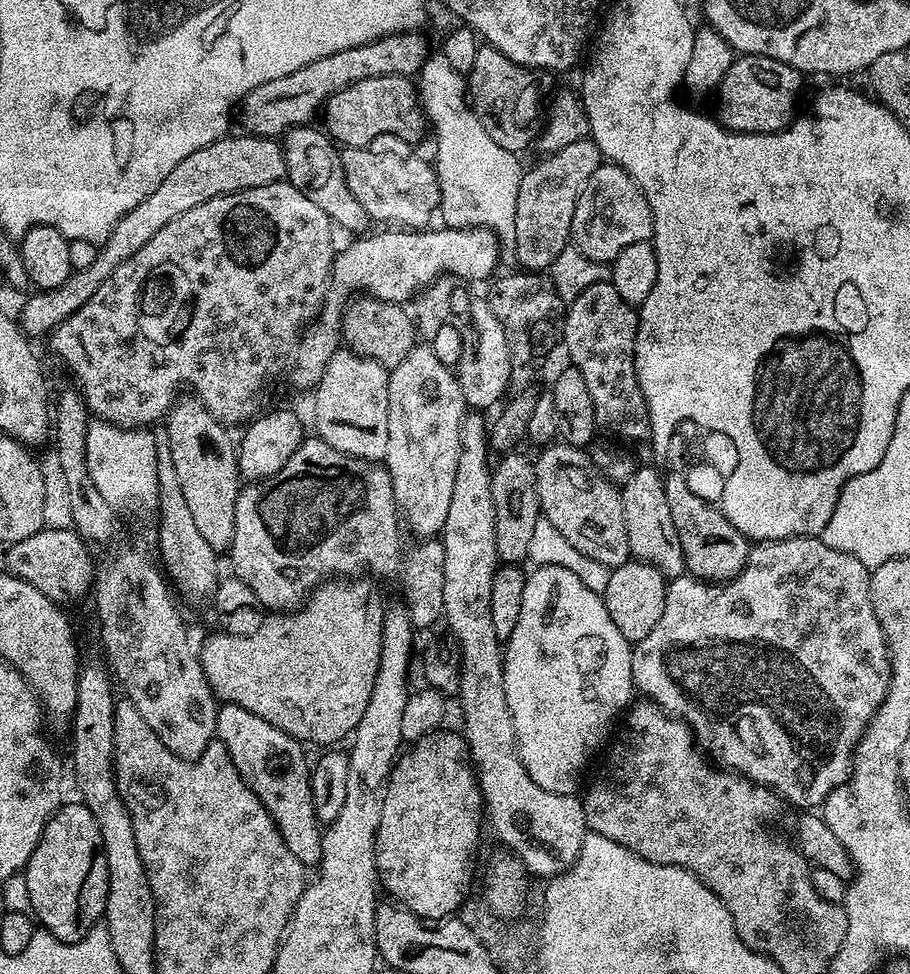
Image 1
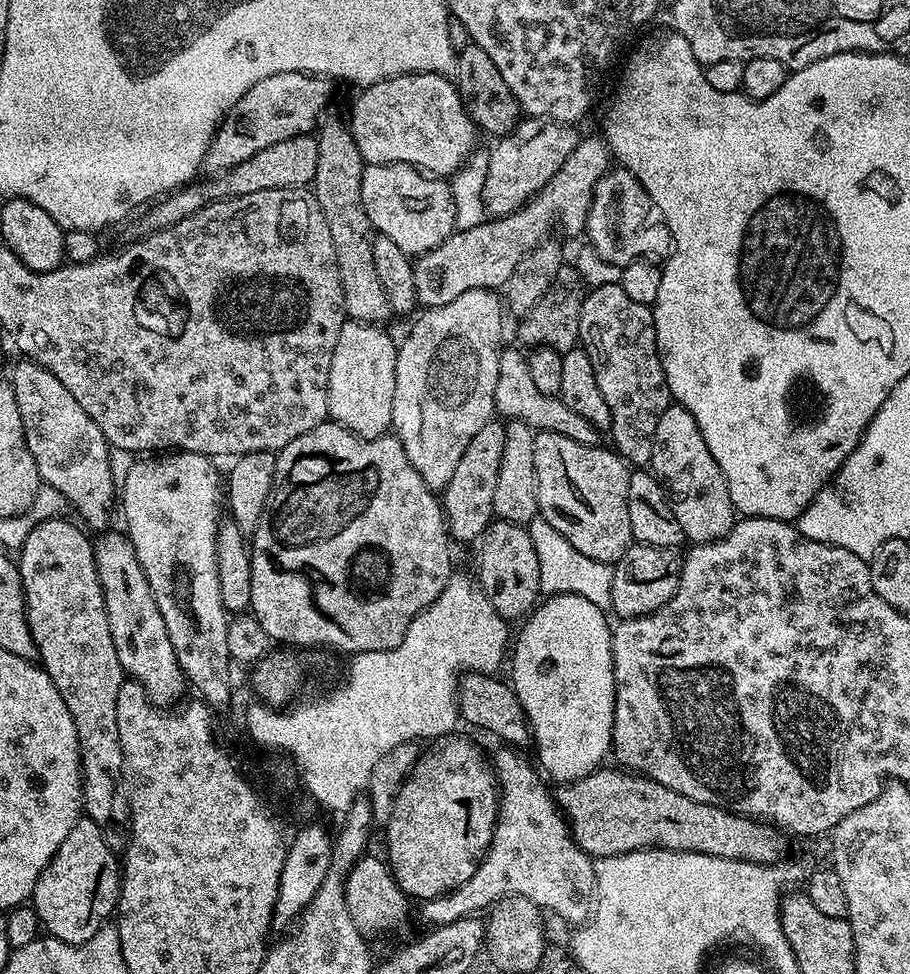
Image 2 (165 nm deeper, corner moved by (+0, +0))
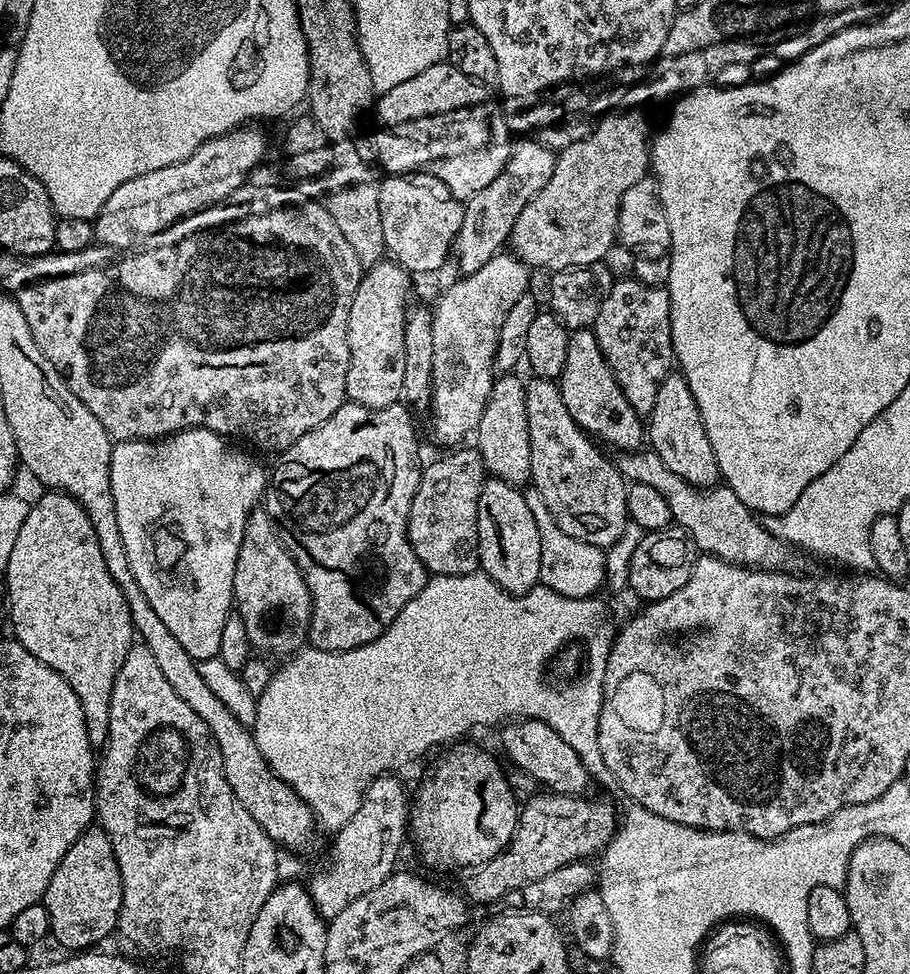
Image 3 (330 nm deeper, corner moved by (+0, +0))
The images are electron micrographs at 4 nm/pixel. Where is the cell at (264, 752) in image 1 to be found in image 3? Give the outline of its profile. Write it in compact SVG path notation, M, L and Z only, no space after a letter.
M187 428L185 432L175 432L159 440L121 440L112 445L112 461L110 462L110 490L114 494L114 510L118 514L118 530L122 530L122 546L126 546L126 558L130 558L130 570L150 606L154 606L154 614L166 622L170 634L186 646L192 659L205 662L219 657L218 642L222 639L222 626L234 608L232 587L234 586L234 570L238 562L238 546L242 546L242 534L246 526L246 518L252 509L261 503L266 492L266 468L252 456L231 448L229 441L216 432L205 428Z

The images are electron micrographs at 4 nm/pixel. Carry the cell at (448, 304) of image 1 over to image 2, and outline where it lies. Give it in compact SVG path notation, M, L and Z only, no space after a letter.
M501 351L500 377L494 390L494 402L495 411L501 417L526 422L526 426L530 426L536 432L562 434L562 438L574 438L574 442L583 444L601 443L602 434L590 422L586 422L586 418L574 414L574 410L570 410L570 406L566 406L566 402L559 396L547 396L542 394L542 390L538 390L538 386L534 386L528 358L523 351L521 353Z

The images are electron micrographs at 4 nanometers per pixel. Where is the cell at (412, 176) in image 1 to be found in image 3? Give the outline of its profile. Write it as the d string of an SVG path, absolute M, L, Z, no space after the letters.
M388 174L380 182L380 213L382 214L382 238L387 255L409 274L436 272L444 263L449 263L456 235L462 226L464 204L450 194L450 190L431 179L413 178L408 174Z

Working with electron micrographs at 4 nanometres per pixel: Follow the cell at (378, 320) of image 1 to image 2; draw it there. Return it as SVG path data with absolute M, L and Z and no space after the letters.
M327 120L319 125L318 135L315 137L318 164L310 184L326 218L326 226L330 226L330 242L334 242L334 254L342 282L344 310L349 320L383 325L384 319L393 315L393 310L386 298L386 290L382 290L382 281L378 279L378 270L374 266L374 229L362 206L362 174L366 165L354 142L351 127L345 121L343 124L340 120Z

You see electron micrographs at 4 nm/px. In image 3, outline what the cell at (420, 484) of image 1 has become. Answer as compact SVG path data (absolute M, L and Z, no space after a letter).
M497 254L494 258L490 258L490 262L486 262L486 266L482 266L482 270L474 270L474 274L469 276L461 275L460 280L456 280L444 293L440 296L440 301L434 304L432 313L432 329L434 330L434 374L432 375L432 402L430 405L430 413L432 412L432 436L440 444L452 444L448 446L456 446L461 443L463 436L471 437L475 433L478 422L482 418L482 410L486 410L486 398L490 398L490 390L494 379L494 369L496 367L496 347L498 346L498 338L502 330L502 318L506 318L510 306L514 306L514 302L518 302L518 298L522 298L529 291L528 275L530 269L527 264L523 264L521 260L514 254Z

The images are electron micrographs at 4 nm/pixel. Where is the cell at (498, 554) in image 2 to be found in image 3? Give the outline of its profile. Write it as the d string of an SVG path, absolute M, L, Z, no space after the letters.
M485 479L482 494L478 494L478 550L480 568L508 595L523 596L540 584L542 538L538 538L524 492L513 484Z

